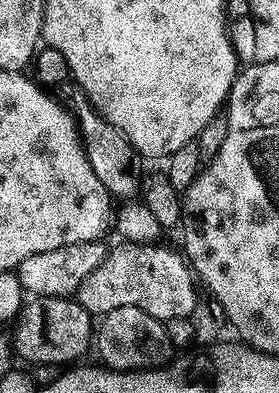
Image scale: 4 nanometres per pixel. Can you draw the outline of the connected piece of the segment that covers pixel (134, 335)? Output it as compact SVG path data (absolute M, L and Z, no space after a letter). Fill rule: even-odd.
M120 306L118 310L109 310L102 313L100 322L93 332L93 348L99 351L99 356L106 367L114 372L148 372L151 368L162 368L171 363L173 349L169 342L169 334L161 326L157 318L145 314L145 310L137 310L137 306Z

